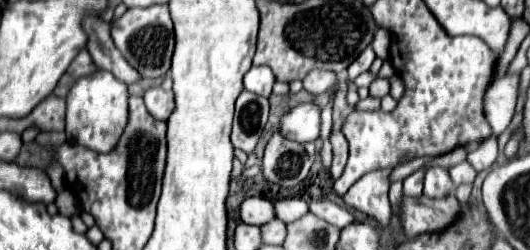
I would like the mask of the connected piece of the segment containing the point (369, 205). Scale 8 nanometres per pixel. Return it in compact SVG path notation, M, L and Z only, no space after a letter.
M393 168L375 170L359 178L357 184L349 188L349 192L343 196L345 202L369 216L373 216L383 226L391 220L391 202L389 202L389 176Z

